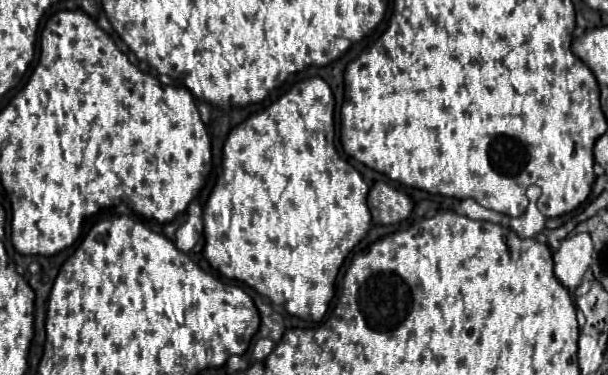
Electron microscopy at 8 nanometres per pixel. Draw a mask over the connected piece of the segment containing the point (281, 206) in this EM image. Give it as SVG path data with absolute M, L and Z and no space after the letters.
M307 78L301 80L297 84L293 84L291 90L287 90L281 98L277 98L269 108L265 108L263 112L251 114L245 122L237 124L225 144L223 144L223 174L217 178L207 204L203 208L203 236L205 236L205 246L203 246L203 256L209 260L209 264L219 270L221 274L225 274L231 280L239 280L245 282L247 286L255 288L259 294L271 298L271 302L283 306L289 314L309 320L309 322L319 322L327 308L329 302L333 298L333 286L335 286L335 278L337 272L343 264L343 260L347 258L347 254L353 250L353 246L367 234L367 230L371 228L371 214L369 208L365 204L369 186L365 184L365 180L361 178L361 174L347 162L343 160L333 144L333 136L335 136L335 126L333 126L333 108L335 108L335 100L333 100L333 92L329 88L329 84L323 78Z

